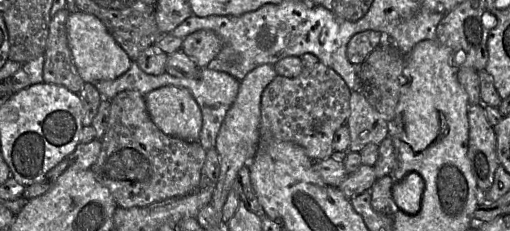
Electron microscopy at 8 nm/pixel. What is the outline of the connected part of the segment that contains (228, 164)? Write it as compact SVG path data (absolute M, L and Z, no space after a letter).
M262 64L250 71L240 81L238 94L226 113L215 144L220 158L220 176L209 204L212 204L216 211L222 210L228 193L233 189L233 183L238 177L239 170L252 160L258 150L261 97L264 89L276 76L273 65Z

